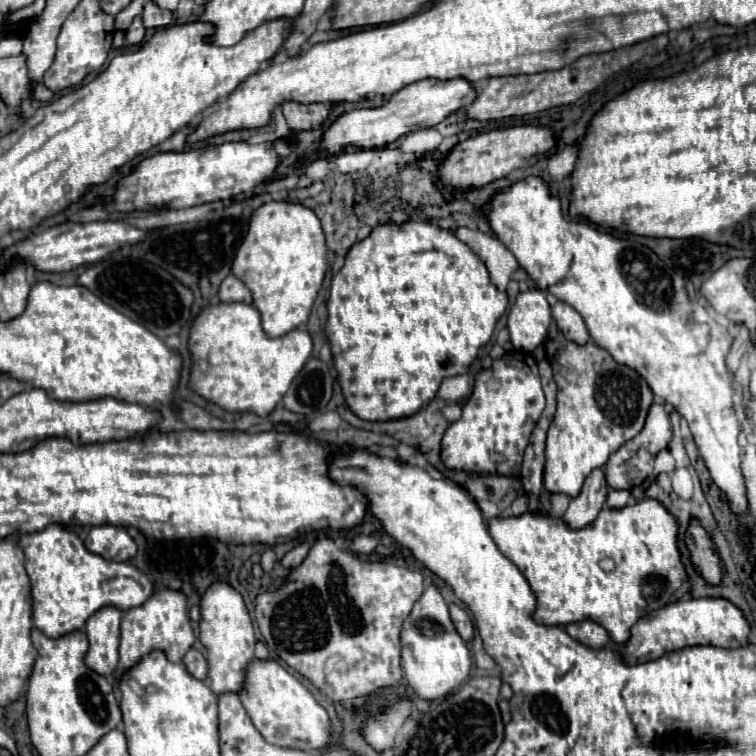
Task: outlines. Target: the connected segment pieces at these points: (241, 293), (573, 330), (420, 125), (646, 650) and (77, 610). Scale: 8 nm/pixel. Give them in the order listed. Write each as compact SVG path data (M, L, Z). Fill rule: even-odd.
M229 274L221 286L219 286L219 300L221 302L243 302L243 304L251 304L251 292L249 288L239 282L233 274Z
M557 302L551 312L553 312L553 318L555 318L557 326L561 328L561 332L563 332L569 340L573 340L573 342L577 342L577 344L585 344L585 342L589 340L587 326L585 326L581 314L579 314L573 306L569 306L569 304L565 304L565 302Z
M455 78L455 80L445 80L445 82L441 82L441 80L415 82L415 84L409 84L403 90L399 90L385 106L345 112L323 134L321 146L329 154L329 158L339 154L345 144L355 144L361 148L381 148L381 146L395 142L397 138L401 138L405 134L439 124L451 112L471 106L473 100L477 98L477 94L479 92L477 92L475 84L469 82L467 78Z
M689 598L667 604L665 608L645 614L633 628L627 646L623 648L623 660L627 664L641 664L655 660L665 652L687 646L719 646L739 648L749 644L751 626L739 606L727 598Z
M61 524L23 534L17 542L25 552L25 568L33 586L33 624L47 638L55 640L67 632L83 630L87 618L105 606L127 612L155 594L153 580L139 568L128 562L103 560L87 552L79 536L65 530Z

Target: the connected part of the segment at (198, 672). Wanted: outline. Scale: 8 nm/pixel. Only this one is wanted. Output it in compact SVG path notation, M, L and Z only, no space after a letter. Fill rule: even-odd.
M191 648L185 658L183 658L183 664L187 668L187 672L197 678L197 680L205 680L207 678L207 660L203 658L203 654L195 648Z

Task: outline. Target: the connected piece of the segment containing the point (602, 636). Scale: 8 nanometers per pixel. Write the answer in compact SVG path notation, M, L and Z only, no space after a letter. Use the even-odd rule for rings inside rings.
M583 620L577 624L569 626L569 632L583 644L591 646L591 648L603 648L611 644L611 638L607 634L607 630L603 626L599 626L597 622L591 620Z

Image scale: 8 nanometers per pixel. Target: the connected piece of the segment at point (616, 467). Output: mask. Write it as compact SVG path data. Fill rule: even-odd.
M653 404L645 422L645 428L639 432L637 438L631 442L623 444L617 452L613 452L605 464L605 480L607 486L613 490L631 490L633 486L639 486L645 478L651 476L653 472L653 460L655 456L667 448L671 440L671 424L669 424L669 414L663 410L661 404Z

